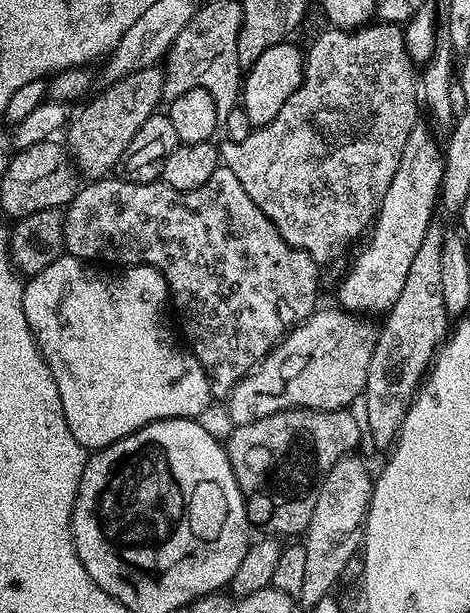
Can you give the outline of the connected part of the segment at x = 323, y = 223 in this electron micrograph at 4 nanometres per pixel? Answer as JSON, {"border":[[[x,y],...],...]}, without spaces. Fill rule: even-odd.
{"border":[[[380,21],[356,29],[328,30],[310,45],[309,51],[307,47],[304,52],[305,76],[303,81],[299,85],[299,89],[295,89],[295,93],[291,93],[291,97],[287,97],[283,109],[279,109],[279,113],[274,119],[267,125],[254,129],[244,141],[234,143],[225,141],[219,147],[220,162],[227,169],[231,169],[231,173],[235,173],[235,177],[239,177],[243,189],[247,189],[247,197],[251,197],[251,201],[255,201],[255,205],[259,205],[259,209],[263,209],[263,213],[275,225],[275,229],[281,234],[283,241],[287,241],[297,251],[310,255],[318,265],[325,265],[328,259],[335,258],[344,249],[345,243],[357,238],[364,227],[366,230],[370,226],[387,193],[387,185],[391,185],[391,177],[395,177],[395,169],[399,169],[399,157],[403,157],[403,145],[407,145],[407,137],[411,133],[411,129],[418,126],[419,123],[419,119],[417,119],[419,79],[415,74],[415,64],[409,59],[408,51],[405,48],[404,30],[396,23]],[[265,151],[269,154],[269,160],[266,163],[264,163]],[[245,158],[253,160],[245,163]]]}

